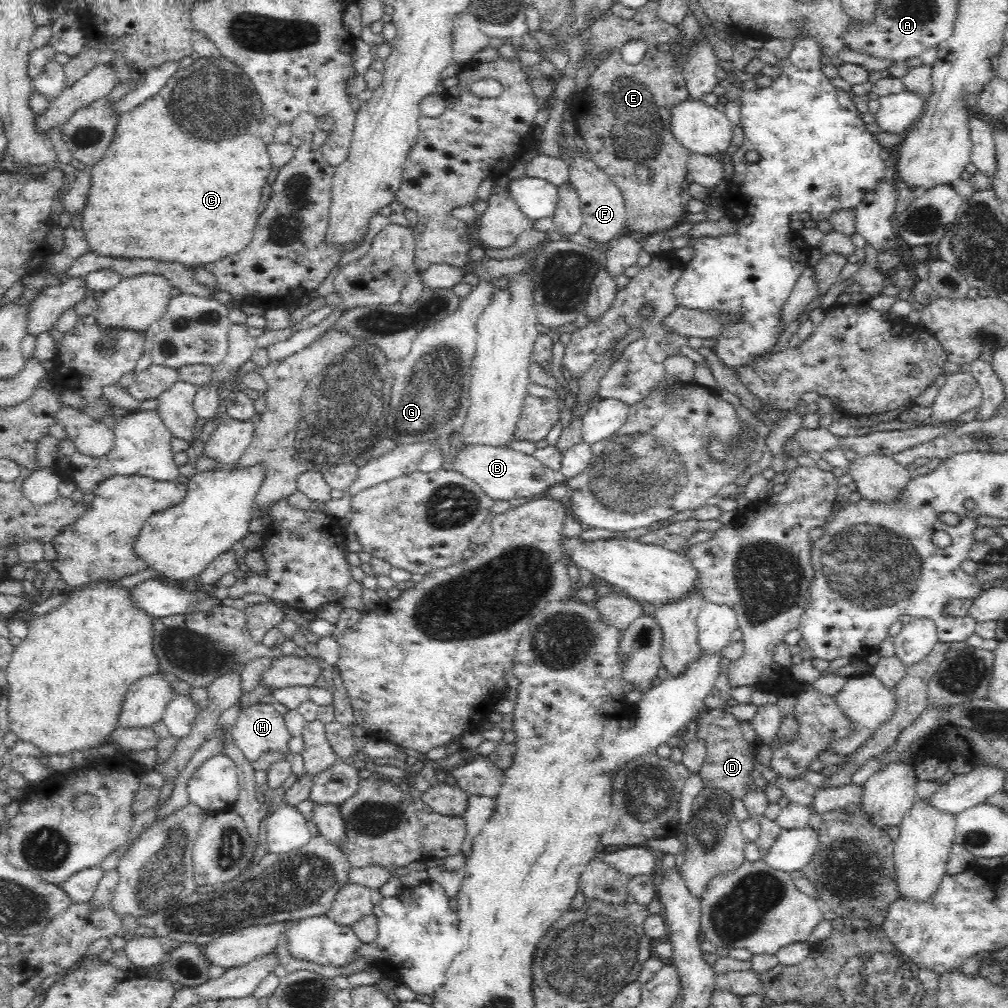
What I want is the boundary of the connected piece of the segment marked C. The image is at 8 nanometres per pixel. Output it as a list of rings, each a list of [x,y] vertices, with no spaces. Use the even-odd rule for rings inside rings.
[[[220,55],[218,58],[210,56],[193,60],[192,64],[172,74],[156,94],[146,98],[145,102],[124,113],[116,122],[112,142],[110,142],[103,159],[88,170],[91,178],[91,187],[81,223],[90,250],[100,256],[154,259],[158,262],[180,262],[186,267],[202,267],[204,265],[208,266],[216,260],[226,258],[226,256],[235,255],[243,248],[246,248],[247,244],[250,244],[252,240],[254,229],[258,222],[258,206],[260,206],[262,188],[264,188],[266,178],[268,178],[268,174],[270,174],[273,167],[271,156],[267,149],[268,144],[264,143],[262,139],[262,134],[266,129],[262,123],[262,101],[254,83],[250,81],[244,70],[240,66],[236,66],[231,60]],[[210,120],[214,120],[216,128],[210,128]]]

